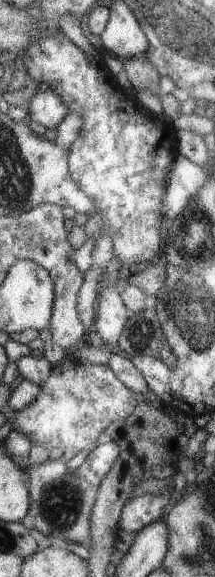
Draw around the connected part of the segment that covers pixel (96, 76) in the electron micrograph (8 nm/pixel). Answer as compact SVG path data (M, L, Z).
M63 33L47 35L47 37L43 37L43 39L35 41L35 43L31 43L31 45L29 45L29 49L27 49L27 53L25 53L25 65L27 67L27 71L31 73L31 77L39 80L46 89L55 91L55 93L57 93L57 95L67 103L70 113L73 113L73 111L81 111L81 115L83 115L83 121L85 121L83 131L81 131L81 135L77 137L69 148L71 177L77 181L77 185L81 187L83 193L86 193L89 197L93 197L93 201L95 201L94 212L101 212L101 230L105 231L105 233L109 233L109 237L113 239L113 243L115 245L114 256L119 259L121 266L129 268L131 271L152 263L151 261L153 257L155 257L155 255L159 253L159 249L161 249L163 239L167 239L167 226L166 221L163 219L162 207L163 197L165 197L165 189L167 189L167 177L169 177L169 173L171 173L171 169L173 169L175 155L178 154L177 137L175 137L176 129L173 126L173 123L169 123L169 121L161 121L159 115L148 112L145 109L141 109L142 102L138 98L133 99L133 97L129 97L129 95L125 93L124 87L115 83L115 79L113 79L114 75L111 75L104 65L91 65L91 63L89 63L89 59L87 59L87 55L83 53L83 49L79 49L79 47L77 47L77 45L75 45L75 43L73 43L73 41Z

